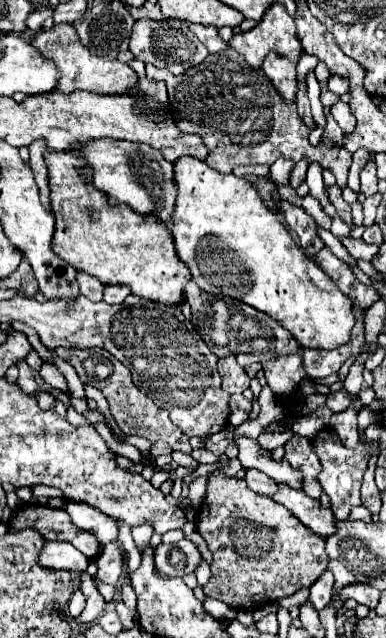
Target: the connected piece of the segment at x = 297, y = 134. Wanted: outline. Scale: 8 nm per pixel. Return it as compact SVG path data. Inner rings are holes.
M234 48L210 54L200 66L194 66L180 76L172 76L168 70L158 70L150 64L145 65L145 71L148 78L162 78L166 82L178 128L204 138L210 156L214 156L214 166L210 168L230 174L238 164L270 166L278 158L294 162L306 158L308 164L316 162L324 170L330 170L336 176L336 184L346 188L352 154L344 146L328 148L324 142L312 146L308 142L312 128L302 122L296 102L286 102L264 72L248 66L244 56ZM224 110L234 110L234 128L224 128Z

